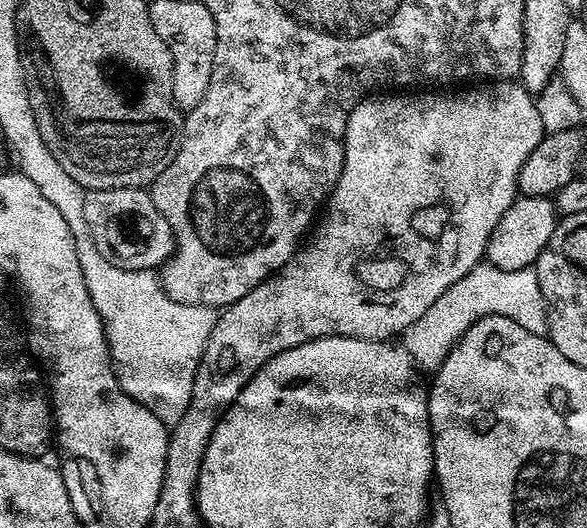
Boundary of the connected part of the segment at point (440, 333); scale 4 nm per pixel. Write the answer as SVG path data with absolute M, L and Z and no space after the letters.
M490 264L474 266L468 274L461 276L461 280L457 280L457 284L445 288L445 292L441 292L438 300L417 321L409 324L409 328L401 336L402 349L420 371L434 372L439 369L439 365L443 363L447 353L463 339L465 332L469 332L469 328L473 328L473 324L477 324L477 320L481 320L485 316L505 316L509 320L515 321L516 324L521 324L521 328L526 328L528 332L546 335L547 305L541 296L541 284L537 284L534 269L505 272Z

